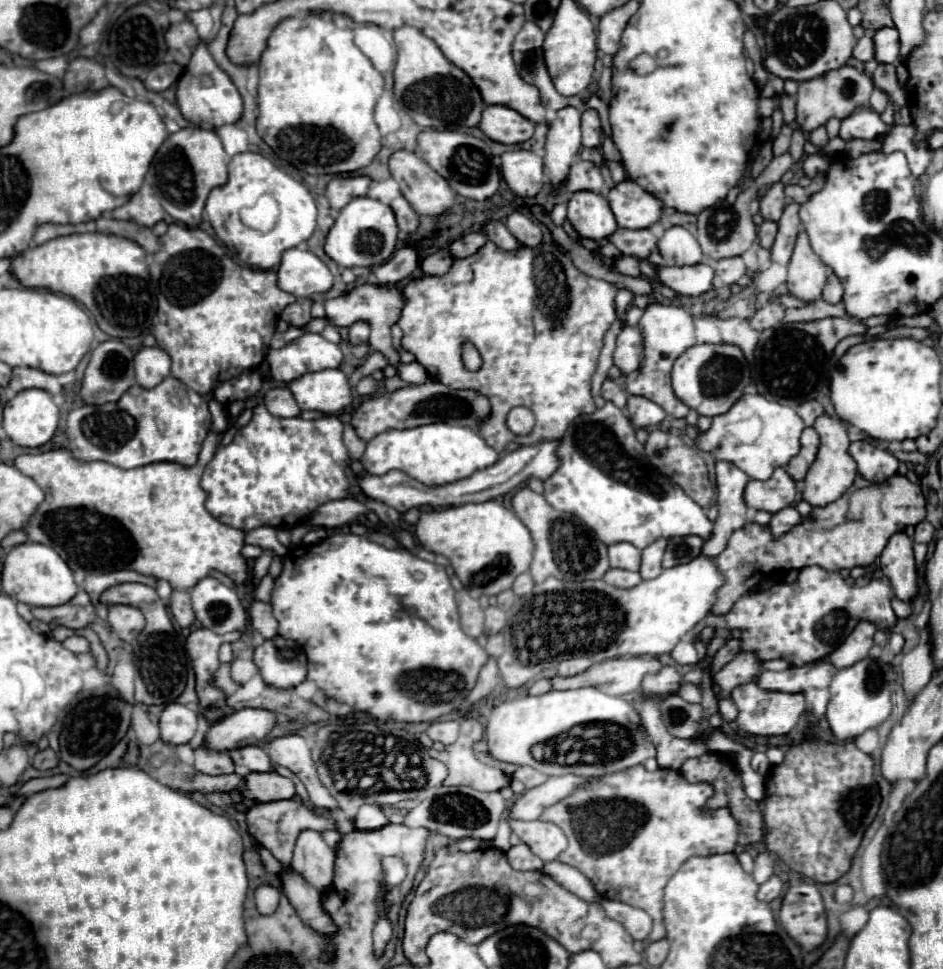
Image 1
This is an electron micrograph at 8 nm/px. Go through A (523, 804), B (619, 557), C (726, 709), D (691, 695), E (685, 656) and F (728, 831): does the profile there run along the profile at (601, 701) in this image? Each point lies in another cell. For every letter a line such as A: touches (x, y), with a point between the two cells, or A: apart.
A: touches (569, 773)
B: apart
C: apart
D: apart
E: apart
F: touches (617, 771)

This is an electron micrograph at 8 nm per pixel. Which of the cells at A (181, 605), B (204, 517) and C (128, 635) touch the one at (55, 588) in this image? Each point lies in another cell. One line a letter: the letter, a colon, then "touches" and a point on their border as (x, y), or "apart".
A: apart
B: touches (54, 551)
C: apart

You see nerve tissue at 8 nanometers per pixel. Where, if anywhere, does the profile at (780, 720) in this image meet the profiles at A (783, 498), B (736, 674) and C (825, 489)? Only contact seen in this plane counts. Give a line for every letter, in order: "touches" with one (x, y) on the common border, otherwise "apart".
A: apart
B: touches (739, 685)
C: apart

